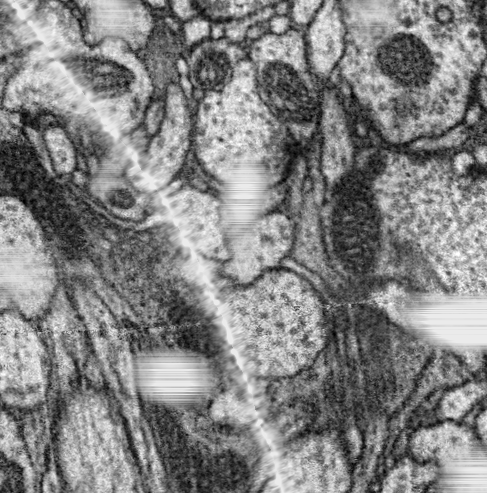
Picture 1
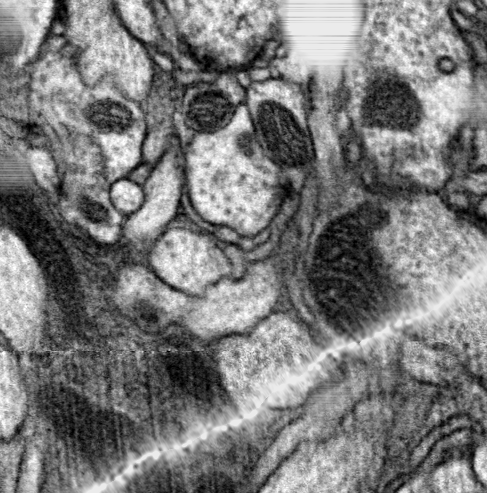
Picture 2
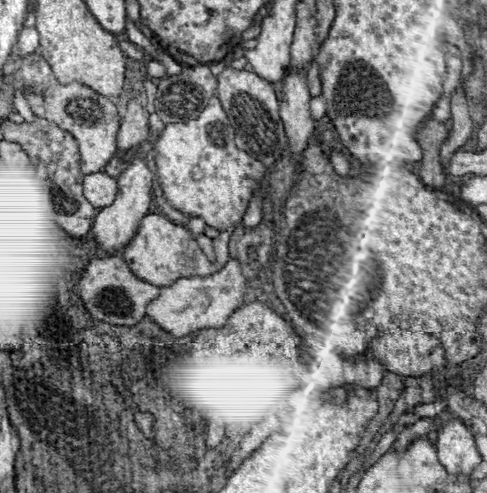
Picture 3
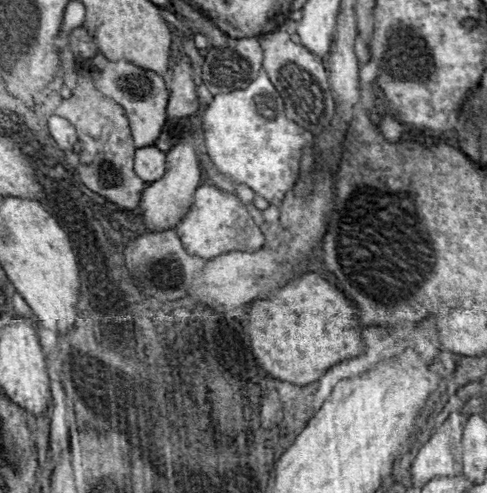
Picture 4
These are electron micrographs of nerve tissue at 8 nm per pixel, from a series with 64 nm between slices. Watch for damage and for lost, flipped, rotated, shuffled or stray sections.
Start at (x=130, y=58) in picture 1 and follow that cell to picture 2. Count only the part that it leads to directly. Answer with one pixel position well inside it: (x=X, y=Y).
(x=57, y=91)

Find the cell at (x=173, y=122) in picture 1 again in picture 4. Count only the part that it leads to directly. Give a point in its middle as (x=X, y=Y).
(x=164, y=203)

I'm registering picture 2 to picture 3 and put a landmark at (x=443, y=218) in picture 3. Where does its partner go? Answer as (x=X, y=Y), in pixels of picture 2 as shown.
(x=467, y=238)

